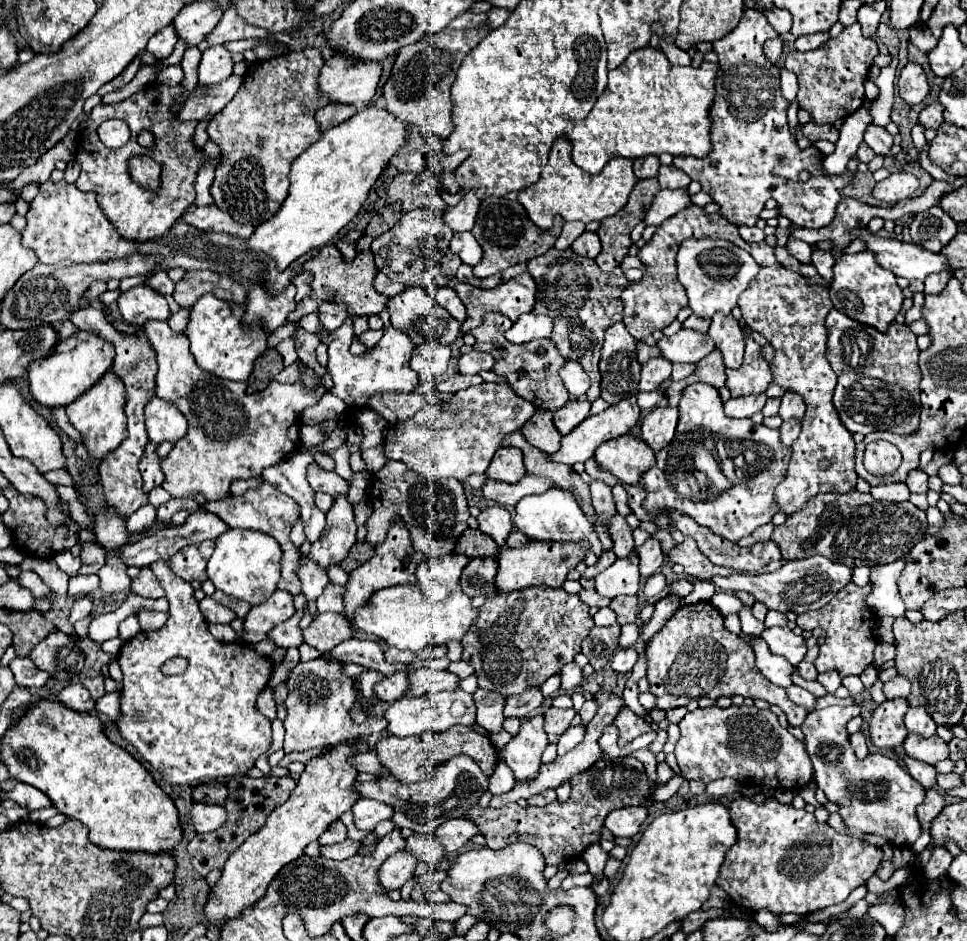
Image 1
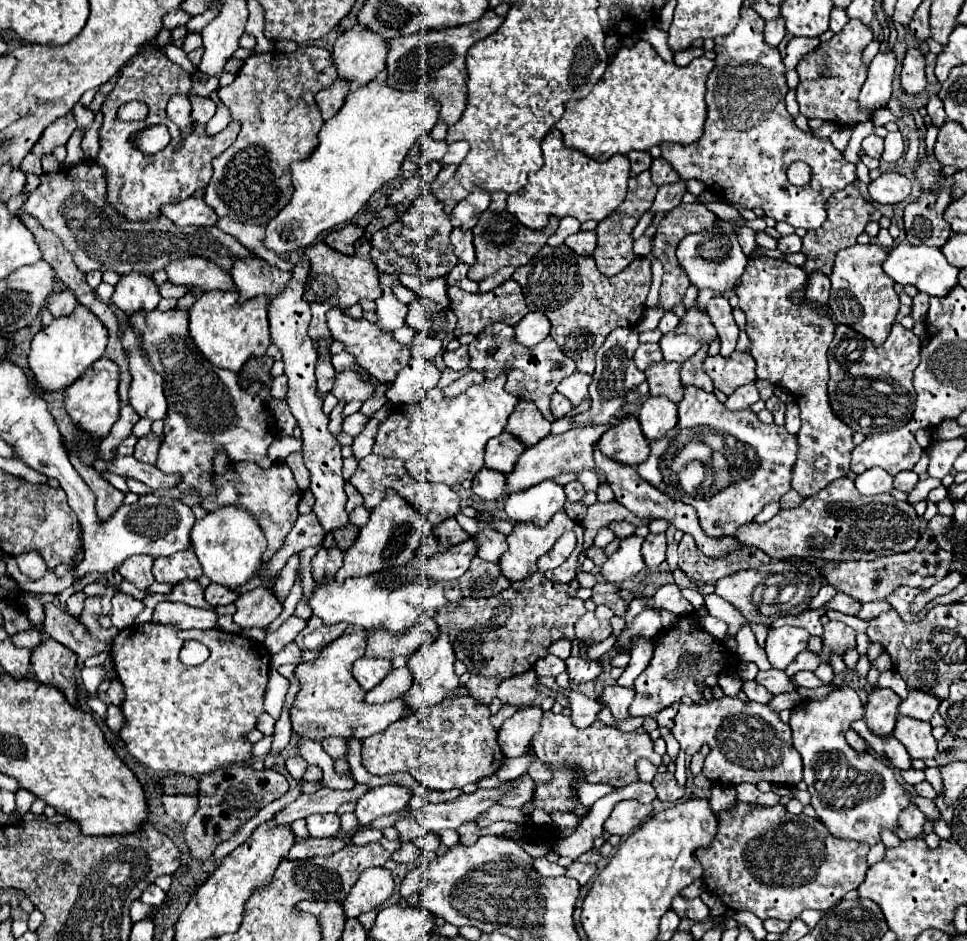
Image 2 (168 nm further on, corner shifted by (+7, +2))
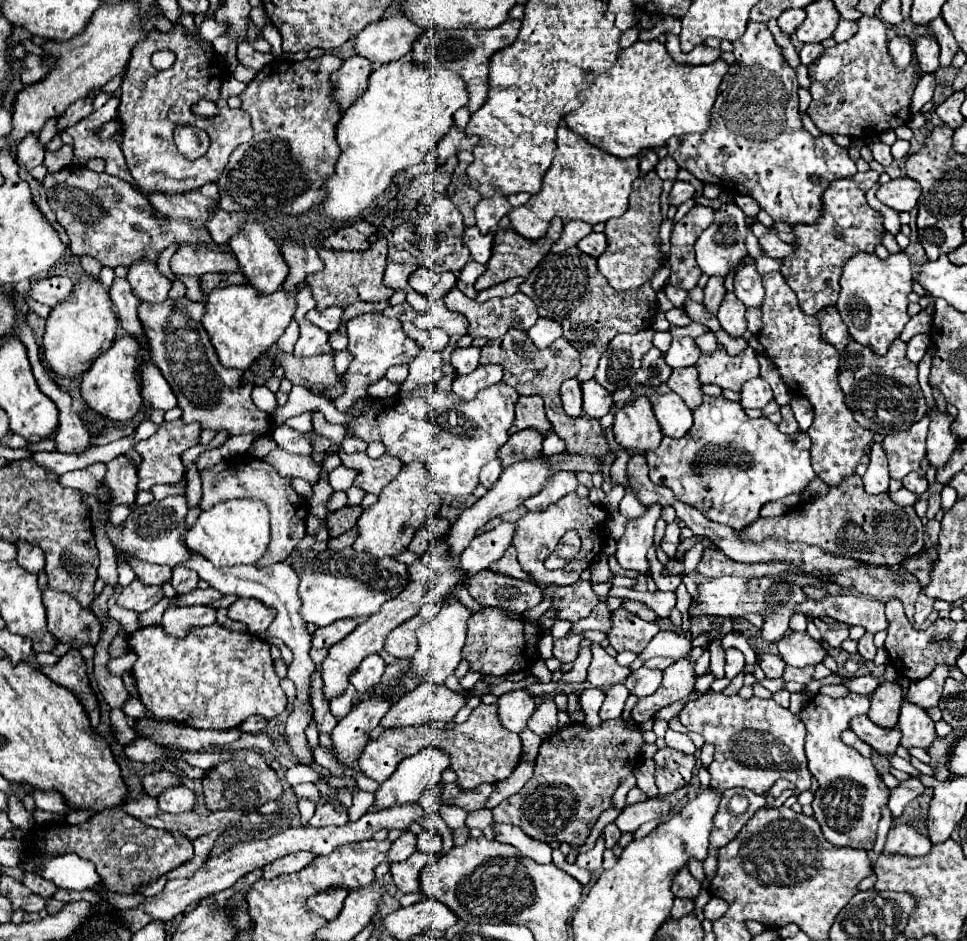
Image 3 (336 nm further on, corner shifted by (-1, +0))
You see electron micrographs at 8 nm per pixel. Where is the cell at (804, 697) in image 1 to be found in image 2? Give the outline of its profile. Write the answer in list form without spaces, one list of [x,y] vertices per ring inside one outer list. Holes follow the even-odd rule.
[[[768,670],[768,672],[758,672],[756,682],[762,684],[768,692],[772,694],[784,694],[784,692],[794,692],[796,686],[792,684],[790,676],[784,670]]]

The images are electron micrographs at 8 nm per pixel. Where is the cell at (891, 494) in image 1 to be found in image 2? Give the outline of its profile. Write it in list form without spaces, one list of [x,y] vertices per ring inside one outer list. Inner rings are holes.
[[[870,468],[866,472],[862,472],[856,478],[856,488],[864,494],[864,496],[872,496],[872,494],[890,494],[894,490],[894,478],[882,470],[882,468]]]

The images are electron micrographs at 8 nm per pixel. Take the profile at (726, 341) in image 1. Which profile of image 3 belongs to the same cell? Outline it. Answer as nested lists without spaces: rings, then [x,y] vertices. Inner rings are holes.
[[[728,292],[722,298],[722,304],[718,308],[718,320],[720,326],[734,338],[742,336],[746,332],[746,306],[736,298],[734,292]]]

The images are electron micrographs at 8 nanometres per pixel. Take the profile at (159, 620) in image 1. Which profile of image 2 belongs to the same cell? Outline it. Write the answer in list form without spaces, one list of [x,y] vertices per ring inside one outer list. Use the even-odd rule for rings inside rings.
[[[118,592],[118,594],[114,594],[114,598],[112,598],[112,612],[110,612],[112,624],[114,624],[116,628],[120,628],[120,630],[122,630],[122,628],[128,628],[142,610],[144,610],[144,604],[142,604],[142,602],[134,600],[134,598],[128,596],[128,594]]]

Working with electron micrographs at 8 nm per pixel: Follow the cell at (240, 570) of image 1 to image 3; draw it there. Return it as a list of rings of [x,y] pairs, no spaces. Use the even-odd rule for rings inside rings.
[[[254,498],[224,500],[208,510],[202,510],[196,524],[186,532],[184,538],[186,546],[192,552],[202,554],[216,568],[254,564],[264,556],[268,548],[268,540],[270,540],[270,514],[264,502]]]

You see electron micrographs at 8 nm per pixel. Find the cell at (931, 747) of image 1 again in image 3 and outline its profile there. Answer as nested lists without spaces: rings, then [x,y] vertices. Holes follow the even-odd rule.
[[[910,702],[902,704],[900,718],[898,718],[898,730],[902,732],[900,744],[904,748],[912,748],[912,746],[928,748],[936,738],[932,718],[924,712],[922,706],[910,706]]]

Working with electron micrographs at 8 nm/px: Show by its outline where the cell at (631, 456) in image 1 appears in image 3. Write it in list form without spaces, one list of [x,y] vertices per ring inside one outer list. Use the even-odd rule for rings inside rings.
[[[646,396],[630,400],[620,410],[616,410],[614,416],[614,438],[620,446],[634,448],[636,452],[646,452],[660,446],[664,436]]]

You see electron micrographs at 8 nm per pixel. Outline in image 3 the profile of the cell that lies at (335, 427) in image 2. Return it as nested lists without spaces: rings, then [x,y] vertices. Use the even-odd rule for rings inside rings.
[[[368,312],[350,318],[346,322],[346,332],[348,332],[348,352],[354,356],[354,360],[348,372],[344,374],[346,390],[340,398],[334,400],[334,406],[340,412],[346,412],[358,398],[364,398],[368,386],[382,380],[390,366],[410,364],[420,354],[420,346],[404,334],[400,320],[386,318],[382,312]]]

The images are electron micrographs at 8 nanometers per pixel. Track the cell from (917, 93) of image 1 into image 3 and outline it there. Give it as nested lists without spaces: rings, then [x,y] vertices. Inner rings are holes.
[[[920,36],[916,38],[916,56],[918,56],[918,62],[920,62],[920,70],[922,72],[936,72],[940,62],[940,48],[938,48],[938,42],[934,36]]]

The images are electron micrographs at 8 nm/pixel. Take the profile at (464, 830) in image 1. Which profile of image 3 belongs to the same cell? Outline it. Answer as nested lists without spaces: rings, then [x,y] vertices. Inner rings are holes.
[[[428,830],[420,832],[418,834],[418,850],[428,854],[428,856],[432,856],[432,858],[436,858],[442,852],[442,838],[440,838],[440,834],[438,832],[428,832]]]

